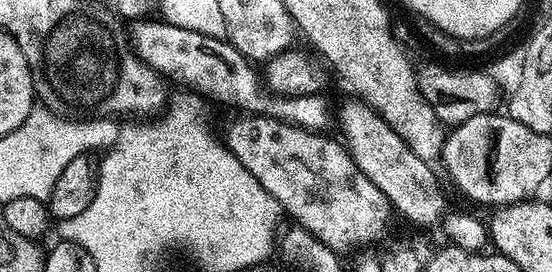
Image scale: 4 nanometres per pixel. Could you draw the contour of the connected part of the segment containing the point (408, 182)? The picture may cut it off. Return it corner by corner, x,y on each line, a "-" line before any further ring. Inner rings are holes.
348,98
340,108
340,132
358,170
362,170
362,174
386,194
397,217
405,216
414,224
441,223
446,205
440,180
432,173
433,165
422,162
422,158
418,158
418,154
414,154
414,150
390,130
387,122
369,104
359,98

